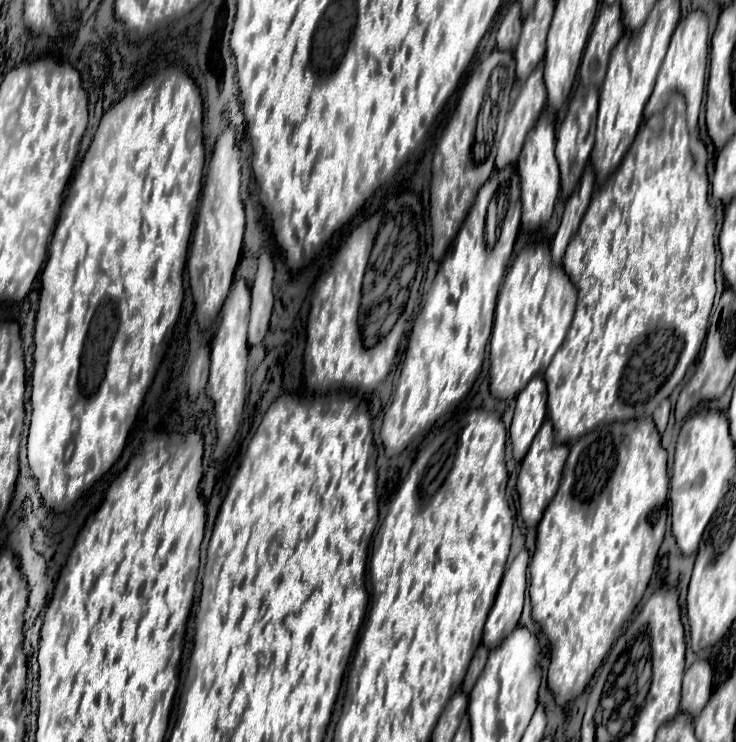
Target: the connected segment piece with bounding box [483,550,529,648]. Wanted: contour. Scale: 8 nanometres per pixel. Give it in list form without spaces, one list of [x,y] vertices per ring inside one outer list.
[[[521,550],[511,562],[511,566],[505,570],[497,598],[483,630],[483,644],[487,644],[487,648],[495,648],[495,644],[499,644],[499,640],[503,640],[503,636],[507,636],[507,632],[511,632],[511,628],[515,628],[521,618],[523,596],[527,586],[527,564],[529,554],[527,550]]]

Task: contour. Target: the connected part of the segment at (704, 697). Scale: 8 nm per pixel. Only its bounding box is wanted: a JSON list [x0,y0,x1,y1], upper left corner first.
[681,660,713,718]

